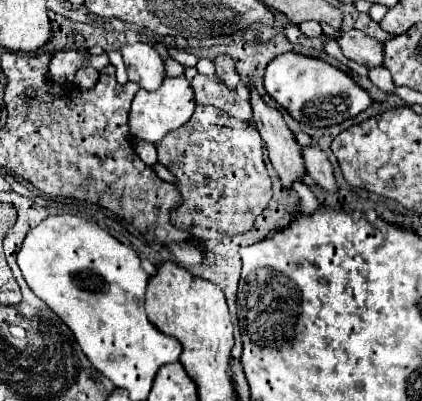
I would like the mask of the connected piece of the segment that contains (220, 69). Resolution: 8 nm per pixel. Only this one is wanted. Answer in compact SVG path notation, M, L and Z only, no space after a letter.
M217 56L215 58L215 66L217 66L217 76L221 80L225 80L225 84L229 84L231 88L235 88L239 84L239 72L235 68L235 60L231 56Z

